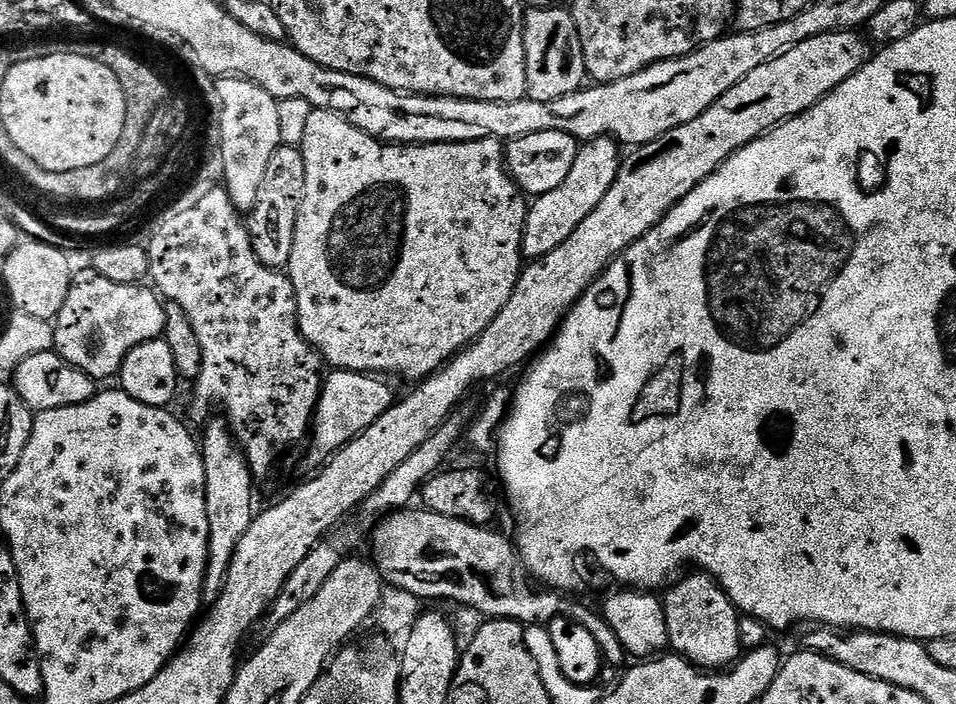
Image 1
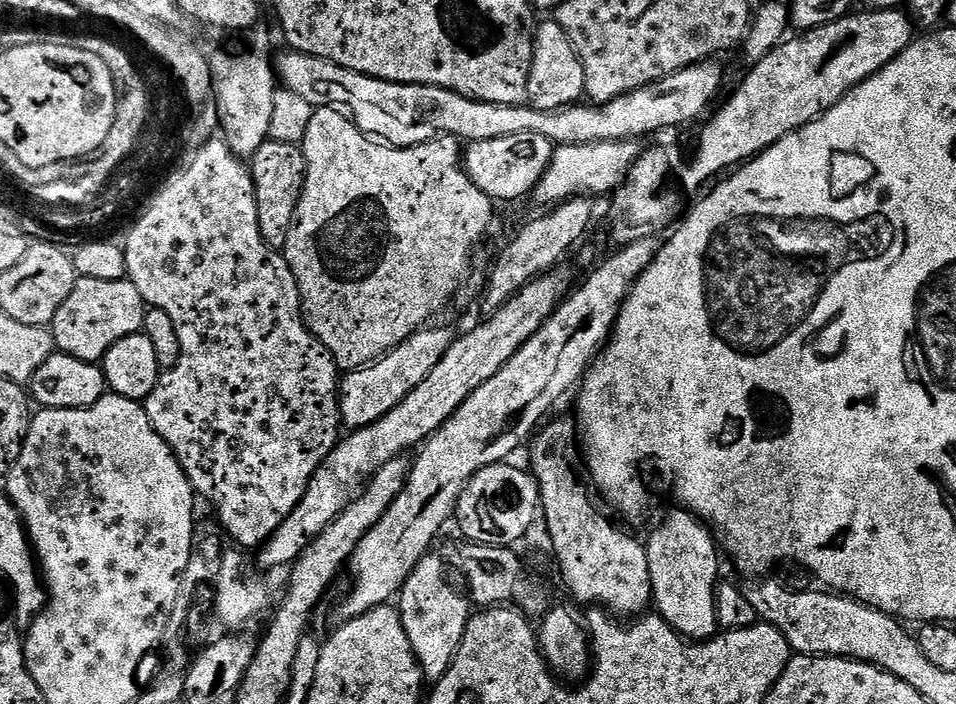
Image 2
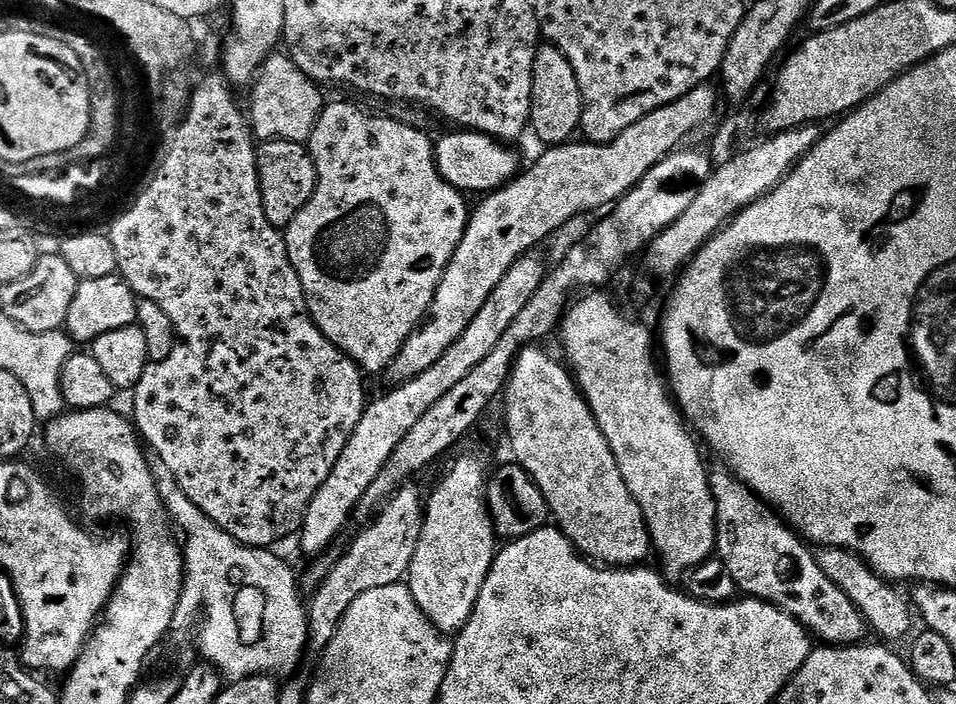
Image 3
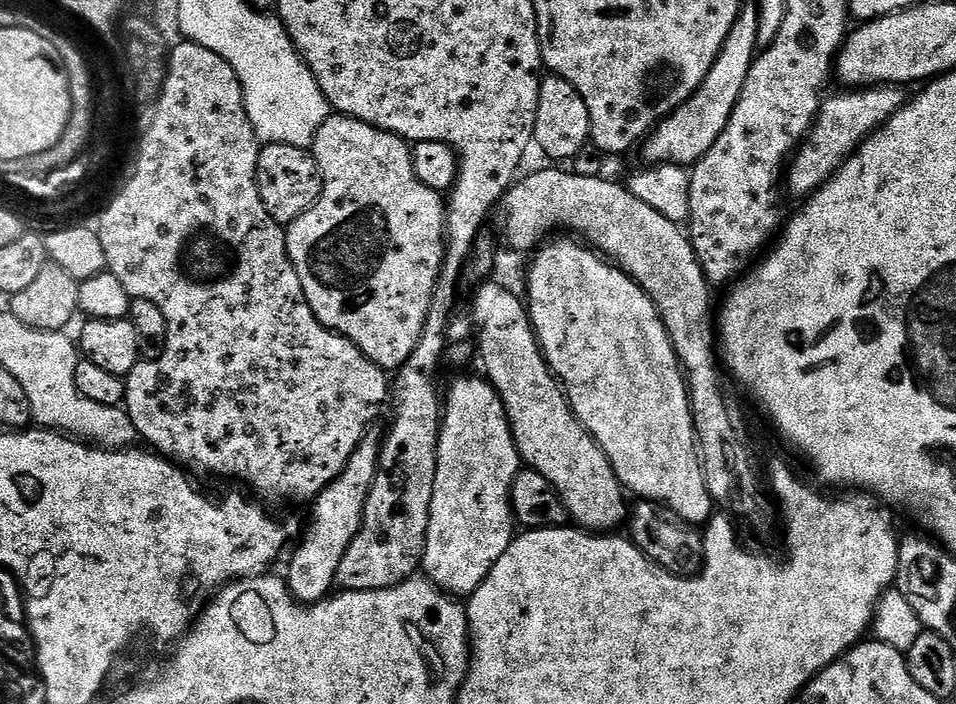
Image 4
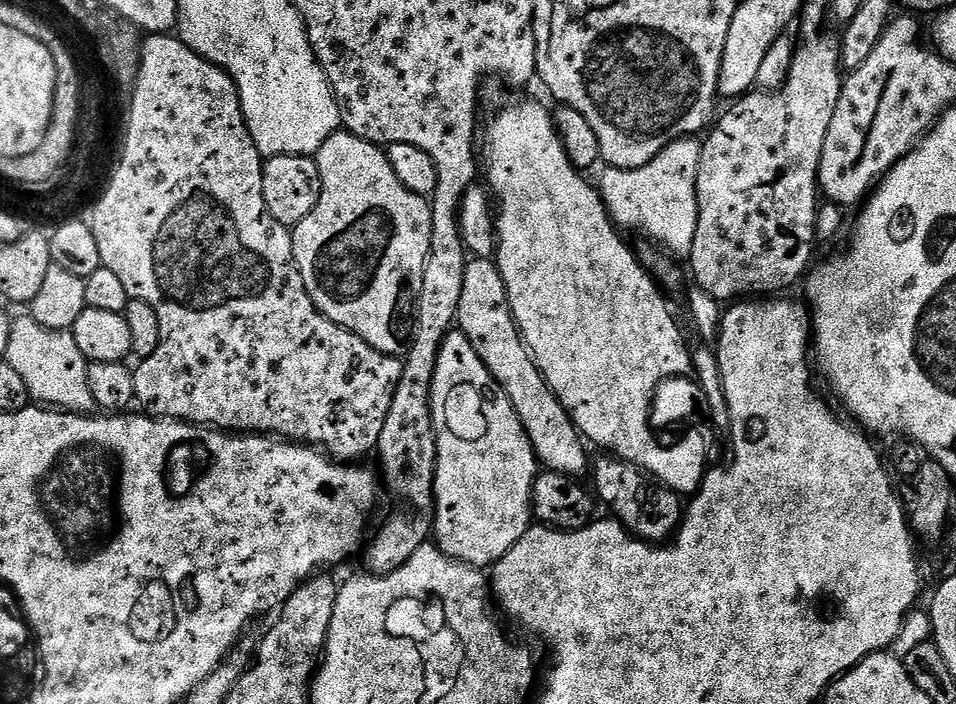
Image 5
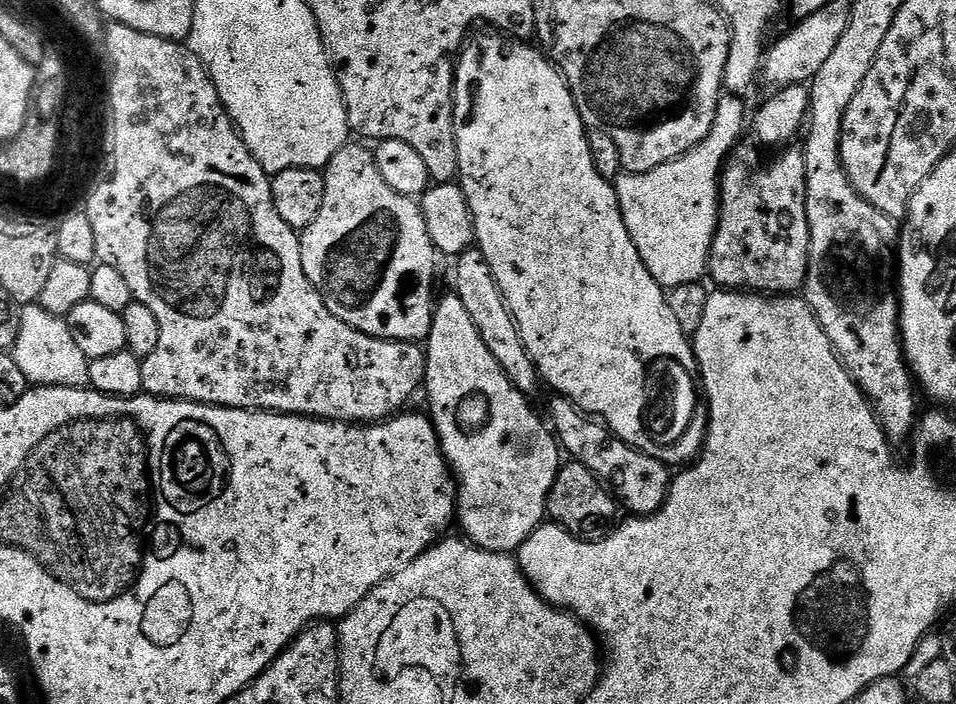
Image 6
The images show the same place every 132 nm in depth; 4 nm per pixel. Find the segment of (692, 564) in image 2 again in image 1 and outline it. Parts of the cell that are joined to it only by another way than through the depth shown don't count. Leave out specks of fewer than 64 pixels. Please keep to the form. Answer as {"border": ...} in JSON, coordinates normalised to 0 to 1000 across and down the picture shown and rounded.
{"border":[[[731,810],[721,814],[721,818],[712,817],[712,824],[707,831],[704,828],[698,837],[700,841],[692,847],[702,925],[730,949],[760,950],[776,930],[772,912],[772,884],[775,879],[772,865],[741,814]]]}

